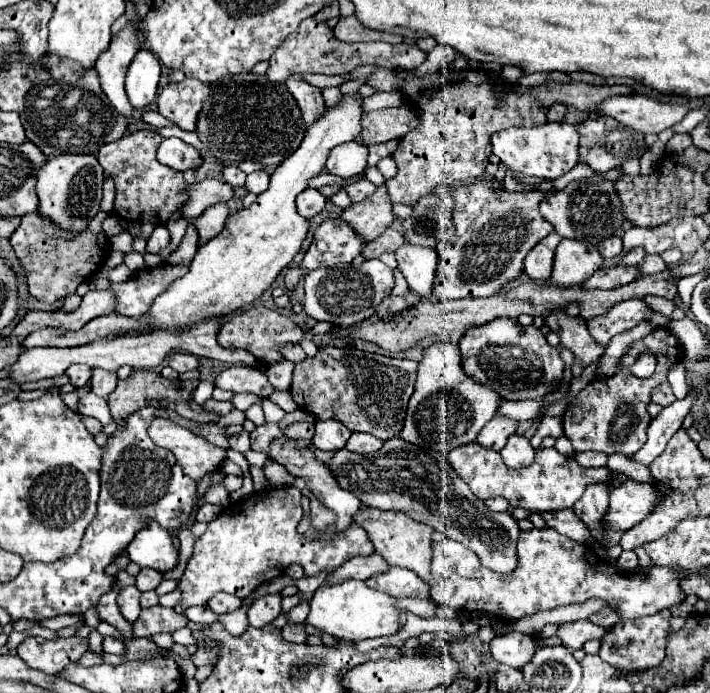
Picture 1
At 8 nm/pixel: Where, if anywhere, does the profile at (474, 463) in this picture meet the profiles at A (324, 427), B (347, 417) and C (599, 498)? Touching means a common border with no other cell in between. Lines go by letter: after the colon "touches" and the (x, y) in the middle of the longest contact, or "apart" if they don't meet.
A: apart
B: apart
C: touches (582, 493)

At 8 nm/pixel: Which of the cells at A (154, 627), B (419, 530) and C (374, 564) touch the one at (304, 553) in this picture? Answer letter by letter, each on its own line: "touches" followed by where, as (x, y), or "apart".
A: touches (177, 612)
B: touches (368, 538)
C: touches (352, 557)

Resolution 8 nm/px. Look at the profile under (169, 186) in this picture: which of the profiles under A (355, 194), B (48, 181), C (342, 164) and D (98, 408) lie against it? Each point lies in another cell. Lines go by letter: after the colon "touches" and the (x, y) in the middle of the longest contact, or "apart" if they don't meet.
A: apart
B: touches (100, 165)
C: apart
D: apart

